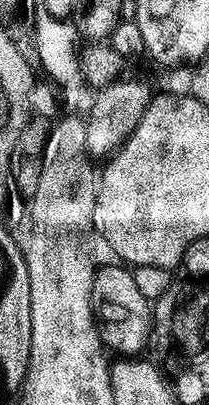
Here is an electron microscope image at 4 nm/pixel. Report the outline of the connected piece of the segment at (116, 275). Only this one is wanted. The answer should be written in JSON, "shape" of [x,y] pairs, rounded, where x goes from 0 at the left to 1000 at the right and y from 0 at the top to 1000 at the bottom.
{"shape":[[[589,652],[464,662],[440,701],[440,778],[478,817],[502,864],[541,862],[555,877],[670,877],[708,830],[732,830],[732,756],[660,719],[632,664]]]}

